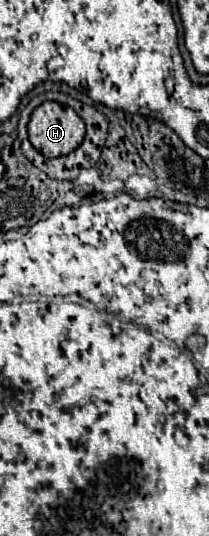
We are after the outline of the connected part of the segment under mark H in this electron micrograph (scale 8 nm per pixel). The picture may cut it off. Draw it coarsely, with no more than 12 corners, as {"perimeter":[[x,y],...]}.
{"perimeter":[[46,101],[30,117],[28,139],[48,159],[84,139],[72,107]]}

